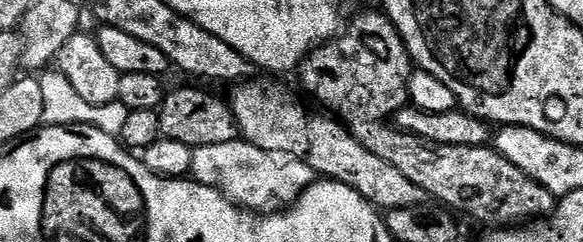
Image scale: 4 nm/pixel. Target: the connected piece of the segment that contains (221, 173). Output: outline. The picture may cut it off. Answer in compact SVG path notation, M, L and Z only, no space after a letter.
M241 138L220 146L194 149L190 170L199 184L218 189L233 204L263 214L293 204L302 195L302 190L316 180L316 173L300 158L283 152L260 150L260 146L247 144Z

